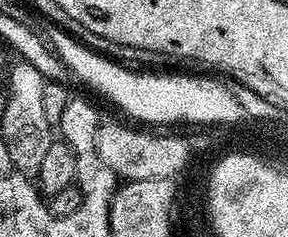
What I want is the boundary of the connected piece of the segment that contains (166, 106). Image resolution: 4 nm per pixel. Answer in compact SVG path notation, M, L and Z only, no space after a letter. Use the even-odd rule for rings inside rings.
M54 29L54 34L52 38L49 38L51 46L54 52L58 57L64 62L69 69L72 70L74 77L80 82L80 80L87 84L91 89L99 92L103 97L107 98L109 101L113 102L119 109L123 110L127 115L141 121L141 122L149 122L151 126L157 126L153 124L173 124L175 122L199 122L201 126L207 126L212 122L213 118L215 120L237 120L239 117L246 116L245 109L241 107L241 104L238 102L235 94L233 94L231 87L228 83L221 83L208 75L204 76L195 76L192 74L186 73L166 73L166 72L156 72L156 73L148 73L148 72L133 72L127 70L126 67L121 67L115 62L111 62L110 59L107 59L105 56L97 55L94 51L87 50L85 46L79 46L77 42L70 38L70 36L62 31L61 29Z

